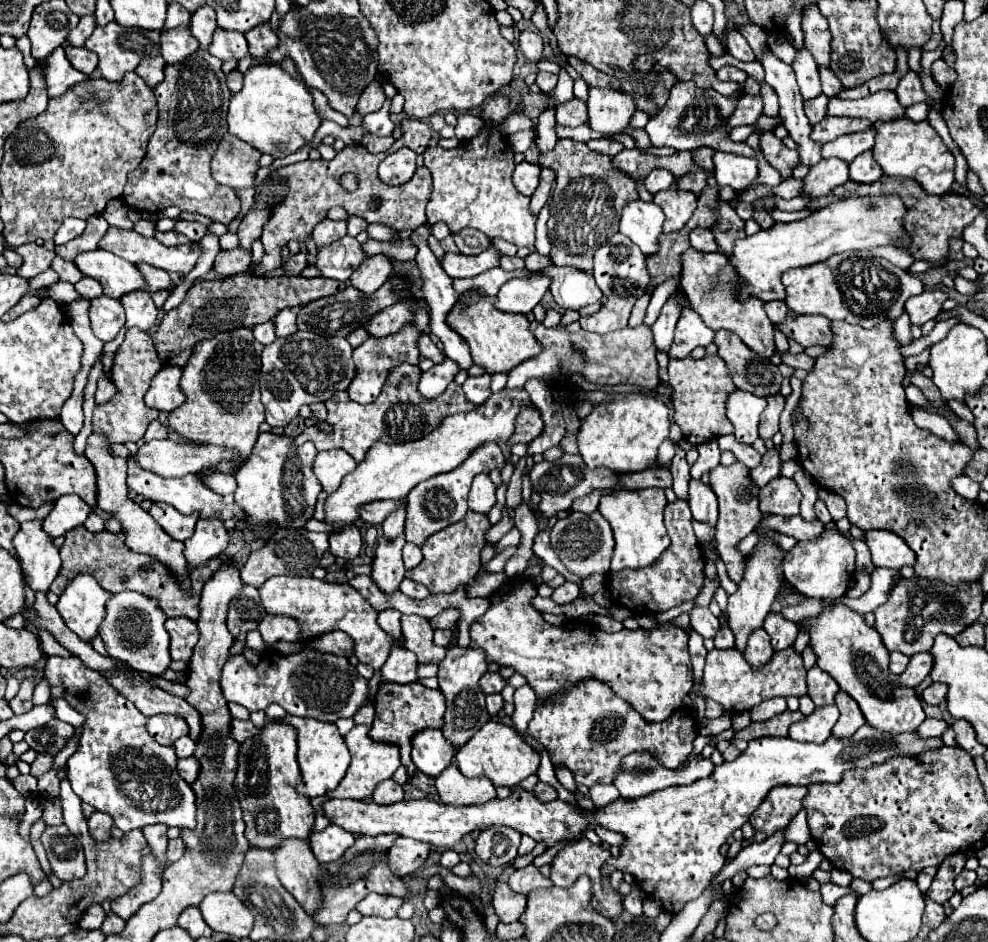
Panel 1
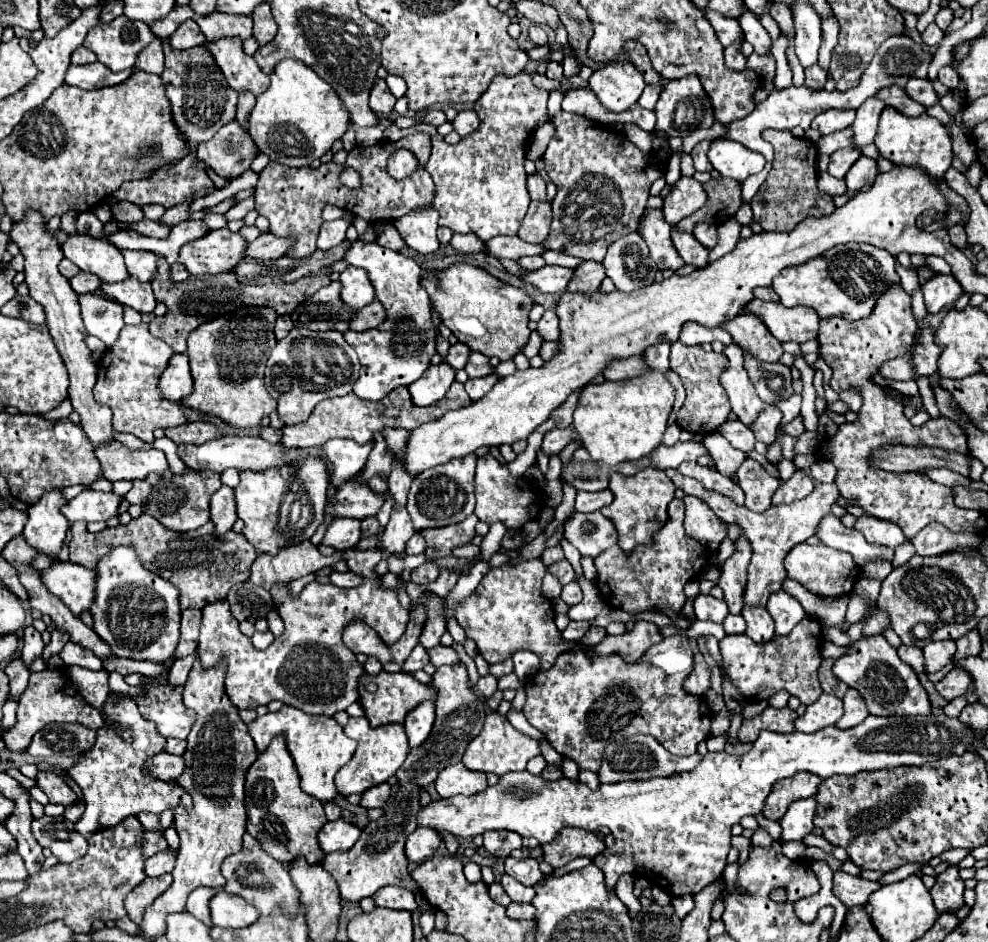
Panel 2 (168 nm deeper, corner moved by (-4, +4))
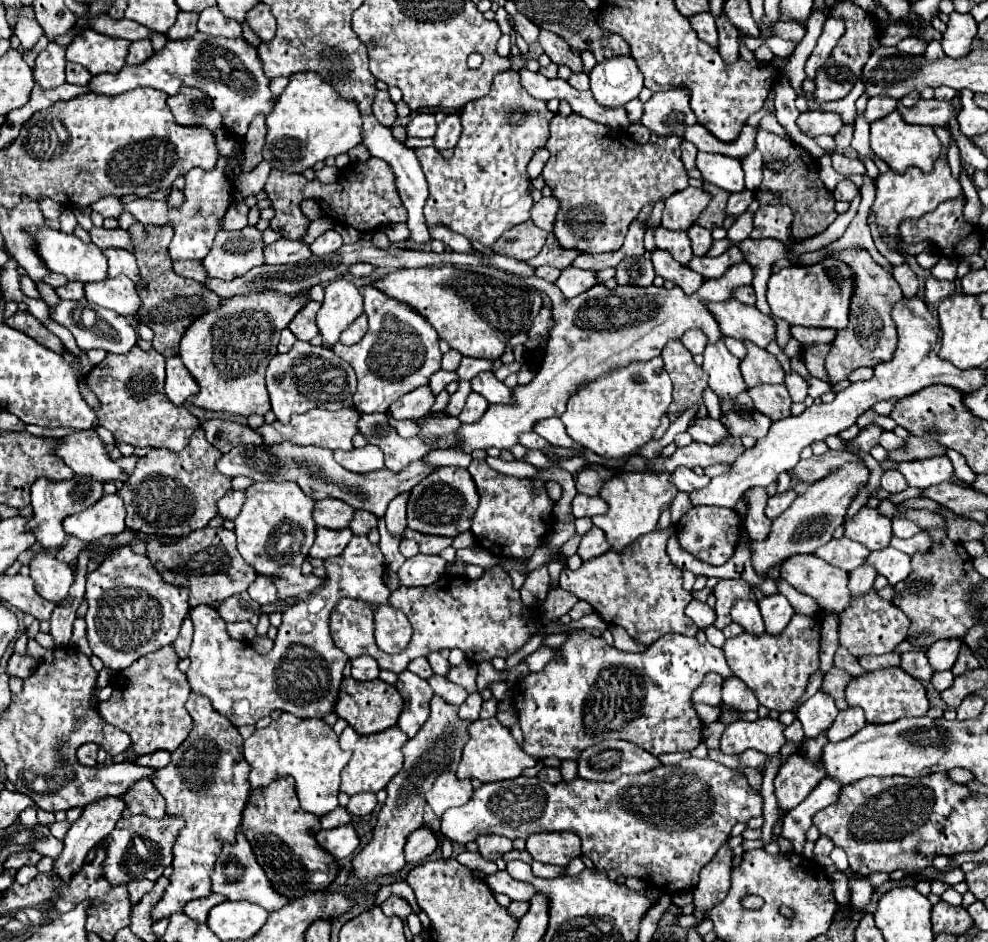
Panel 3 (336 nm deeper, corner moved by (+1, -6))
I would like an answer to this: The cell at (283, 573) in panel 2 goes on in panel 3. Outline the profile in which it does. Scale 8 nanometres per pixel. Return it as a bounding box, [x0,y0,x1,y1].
[247,574,277,604]

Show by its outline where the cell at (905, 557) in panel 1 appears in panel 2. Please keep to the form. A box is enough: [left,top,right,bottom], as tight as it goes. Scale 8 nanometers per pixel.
[854,516,904,548]

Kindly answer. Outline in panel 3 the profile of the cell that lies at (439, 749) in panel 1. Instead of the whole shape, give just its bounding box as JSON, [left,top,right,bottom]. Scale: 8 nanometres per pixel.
[395,670,433,738]

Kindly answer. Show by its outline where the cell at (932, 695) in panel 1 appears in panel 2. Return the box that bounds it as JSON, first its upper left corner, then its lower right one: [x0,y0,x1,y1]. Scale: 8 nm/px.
[936,668,972,700]

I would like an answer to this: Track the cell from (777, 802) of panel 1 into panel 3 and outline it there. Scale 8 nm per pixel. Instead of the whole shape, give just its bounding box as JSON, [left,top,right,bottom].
[775,734,827,810]

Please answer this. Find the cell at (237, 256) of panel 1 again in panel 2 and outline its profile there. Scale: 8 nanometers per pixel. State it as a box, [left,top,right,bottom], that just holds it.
[246,232,294,262]

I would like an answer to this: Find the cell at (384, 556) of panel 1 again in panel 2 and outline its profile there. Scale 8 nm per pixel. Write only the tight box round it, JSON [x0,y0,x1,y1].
[382,508,414,554]

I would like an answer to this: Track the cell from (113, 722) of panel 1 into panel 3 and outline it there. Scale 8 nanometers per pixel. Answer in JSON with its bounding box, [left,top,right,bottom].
[53,796,125,880]

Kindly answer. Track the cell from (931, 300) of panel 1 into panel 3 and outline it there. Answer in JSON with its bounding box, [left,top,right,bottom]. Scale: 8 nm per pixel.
[925,276,955,306]

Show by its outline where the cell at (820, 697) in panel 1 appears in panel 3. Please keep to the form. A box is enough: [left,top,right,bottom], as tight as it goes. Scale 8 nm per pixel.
[821,666,851,710]

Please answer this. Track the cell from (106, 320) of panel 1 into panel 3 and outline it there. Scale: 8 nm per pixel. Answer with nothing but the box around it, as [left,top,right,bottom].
[49,300,137,354]

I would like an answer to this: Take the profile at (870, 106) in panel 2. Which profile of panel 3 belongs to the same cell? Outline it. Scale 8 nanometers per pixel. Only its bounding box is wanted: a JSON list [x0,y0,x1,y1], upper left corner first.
[865,96,897,122]

